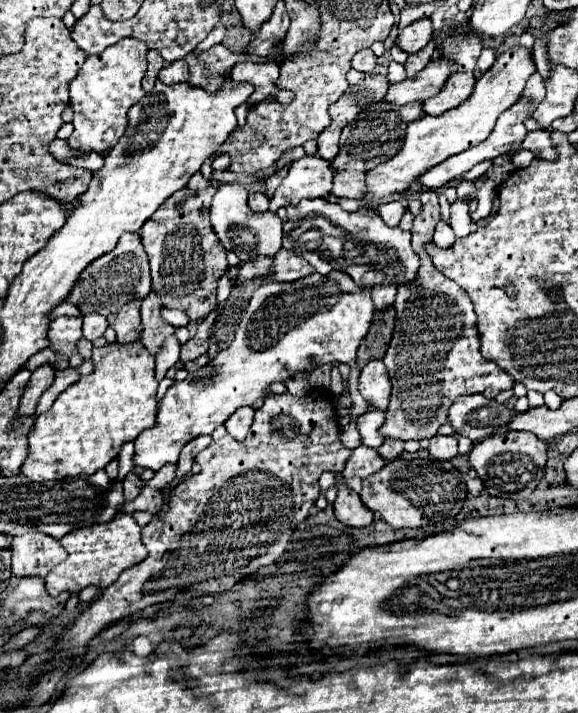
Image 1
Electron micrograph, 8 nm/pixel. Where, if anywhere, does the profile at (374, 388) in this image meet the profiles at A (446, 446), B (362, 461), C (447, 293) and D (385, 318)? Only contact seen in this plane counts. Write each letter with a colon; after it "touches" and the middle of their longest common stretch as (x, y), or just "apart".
A: apart
B: apart
C: touches (390, 382)
D: touches (371, 360)

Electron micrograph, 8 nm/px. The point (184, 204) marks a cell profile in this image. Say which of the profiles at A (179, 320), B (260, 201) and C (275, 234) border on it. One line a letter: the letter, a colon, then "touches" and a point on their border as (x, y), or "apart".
A: touches (178, 309)
B: apart
C: touches (212, 227)

